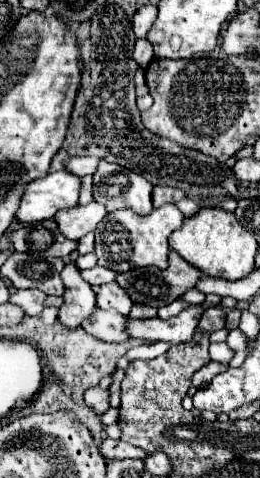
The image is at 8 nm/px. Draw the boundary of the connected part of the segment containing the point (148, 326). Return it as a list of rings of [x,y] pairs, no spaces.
[[[191,305],[177,317],[167,321],[153,317],[153,319],[127,319],[127,331],[131,337],[147,339],[147,341],[169,341],[171,345],[179,345],[189,341],[195,333],[199,317],[205,309],[199,305]]]

